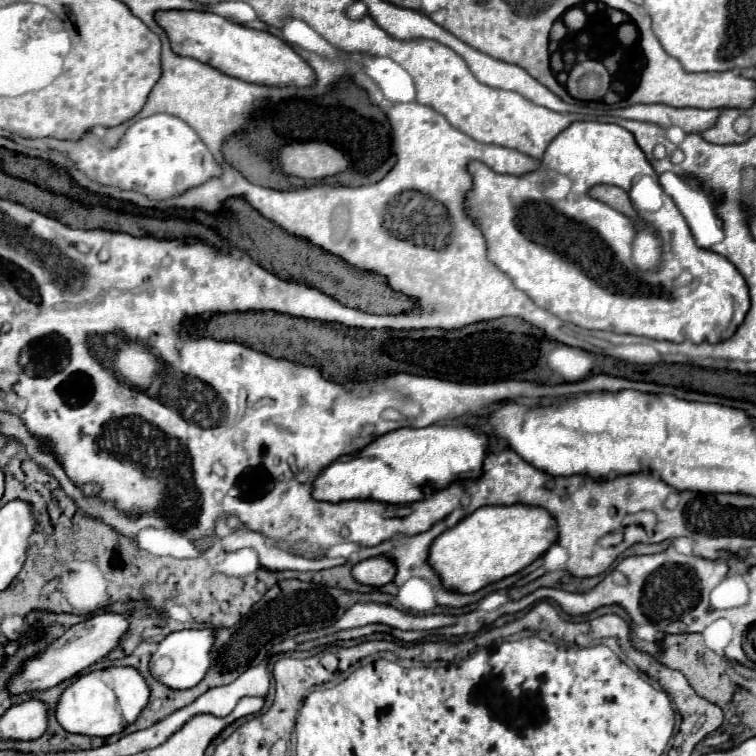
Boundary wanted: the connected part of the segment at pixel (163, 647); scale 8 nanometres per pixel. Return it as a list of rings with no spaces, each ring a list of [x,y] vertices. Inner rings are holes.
[[[201,628],[201,630],[179,630],[169,634],[157,648],[157,652],[151,656],[151,674],[163,682],[169,688],[175,690],[185,690],[197,686],[203,678],[205,672],[211,668],[211,648],[215,640],[215,630],[211,628]]]

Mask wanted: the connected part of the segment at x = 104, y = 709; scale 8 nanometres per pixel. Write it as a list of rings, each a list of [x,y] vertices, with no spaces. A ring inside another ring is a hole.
[[[111,666],[105,670],[95,670],[77,678],[61,696],[57,706],[57,720],[67,732],[87,734],[87,736],[113,736],[121,734],[129,724],[133,724],[149,702],[151,690],[143,674],[133,666]]]

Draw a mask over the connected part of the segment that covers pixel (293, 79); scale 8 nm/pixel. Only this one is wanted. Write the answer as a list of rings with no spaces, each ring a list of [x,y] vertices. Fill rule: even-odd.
[[[159,10],[155,12],[155,20],[165,30],[171,48],[177,56],[195,58],[203,64],[217,68],[227,76],[253,84],[297,86],[297,88],[313,86],[317,80],[313,68],[287,42],[269,32],[253,30],[235,24],[223,16],[199,10],[169,10],[169,12]]]

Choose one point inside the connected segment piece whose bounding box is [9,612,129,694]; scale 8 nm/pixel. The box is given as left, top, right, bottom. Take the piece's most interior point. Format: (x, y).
(84, 644)

